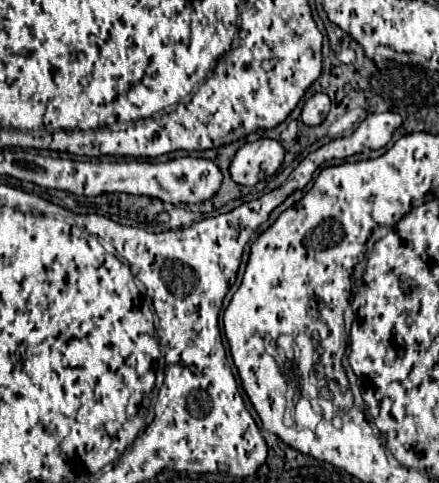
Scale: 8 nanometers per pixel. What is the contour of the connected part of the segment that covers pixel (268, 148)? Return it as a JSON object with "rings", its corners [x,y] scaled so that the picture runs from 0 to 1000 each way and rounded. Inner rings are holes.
{"rings":[[[588,288],[551,300],[528,337],[524,366],[542,383],[583,383],[588,375],[629,358],[647,329],[647,308],[624,288]]]}

